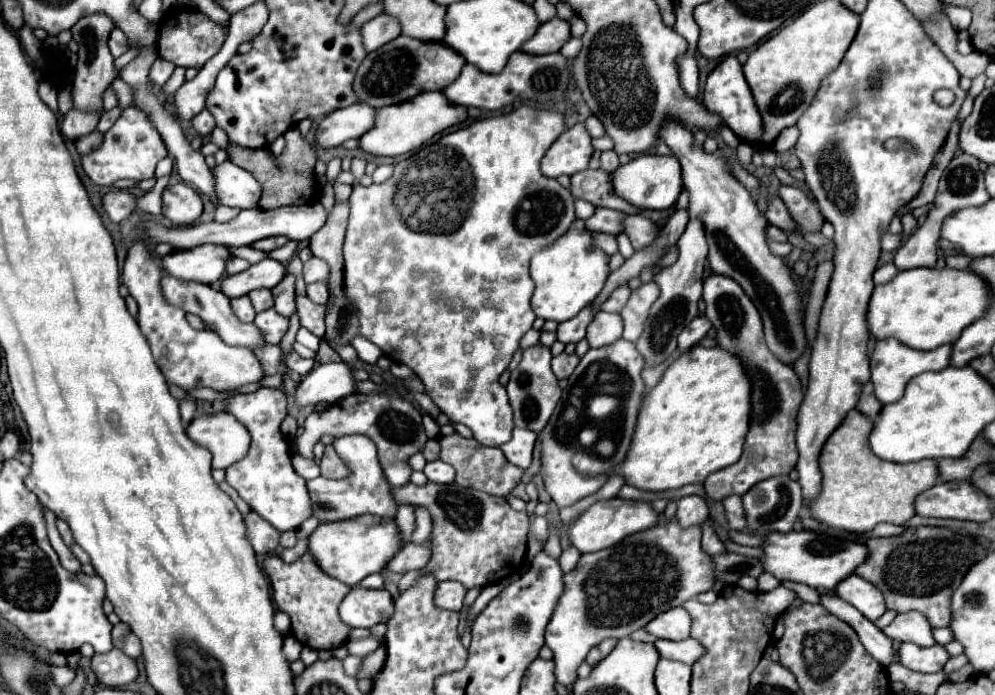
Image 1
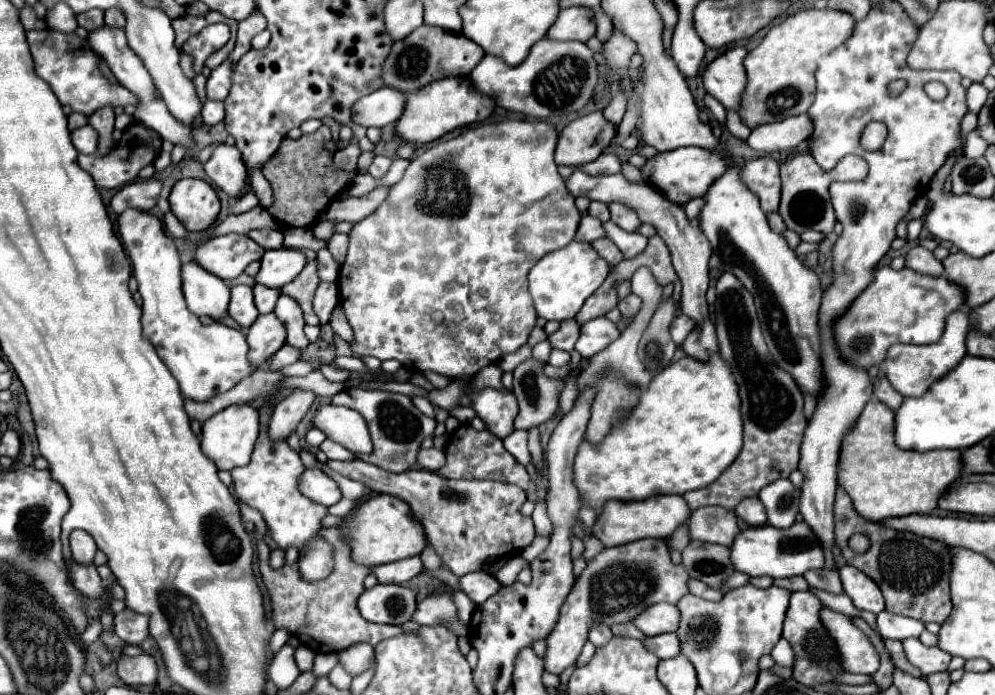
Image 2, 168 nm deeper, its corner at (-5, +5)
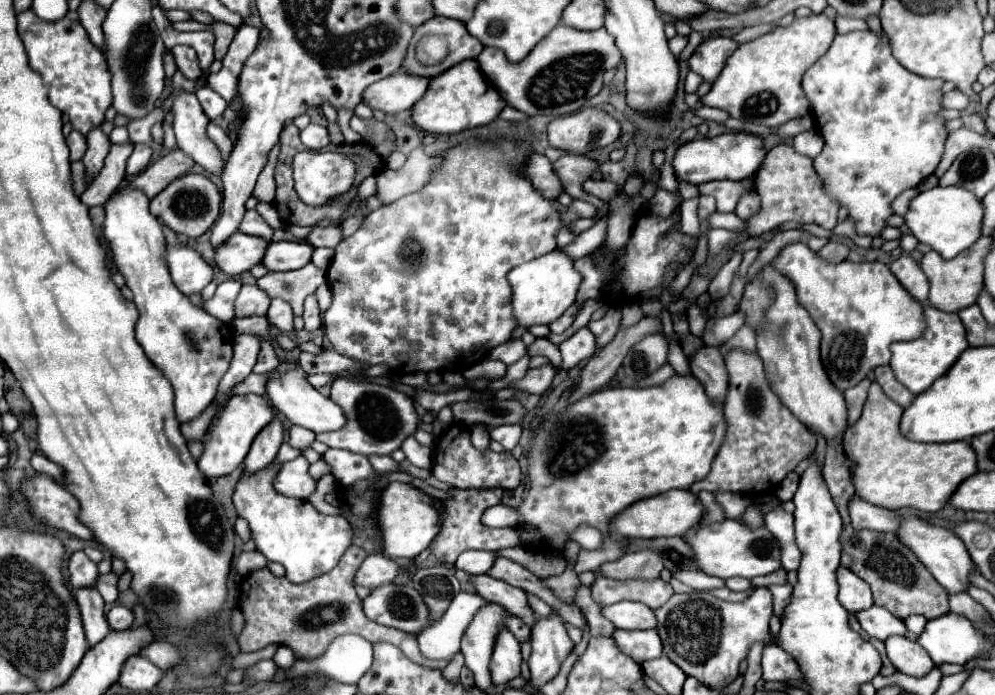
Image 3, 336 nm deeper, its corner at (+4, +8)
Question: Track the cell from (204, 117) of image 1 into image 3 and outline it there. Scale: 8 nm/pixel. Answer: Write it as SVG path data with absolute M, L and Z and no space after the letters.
M210 86L200 88L196 92L196 96L198 96L198 100L200 100L200 104L202 104L202 108L204 108L204 112L206 112L206 116L210 120L222 116L224 110L226 110L226 106L228 106L228 102L220 94L216 94L214 90L210 90Z

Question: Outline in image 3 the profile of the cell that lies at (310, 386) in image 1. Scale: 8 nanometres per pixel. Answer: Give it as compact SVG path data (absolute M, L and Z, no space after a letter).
M272 420L252 442L248 458L244 460L244 472L254 474L264 466L272 464L280 444L282 444L282 424L280 420Z

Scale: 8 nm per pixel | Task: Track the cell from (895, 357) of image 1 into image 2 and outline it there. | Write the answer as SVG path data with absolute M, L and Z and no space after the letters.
M955 311L947 317L945 333L937 343L931 345L905 345L897 343L891 345L887 357L883 361L883 371L889 383L903 395L903 397L919 397L927 391L931 381L943 377L949 369L953 369L965 357L965 337L969 331L969 315L963 311Z

